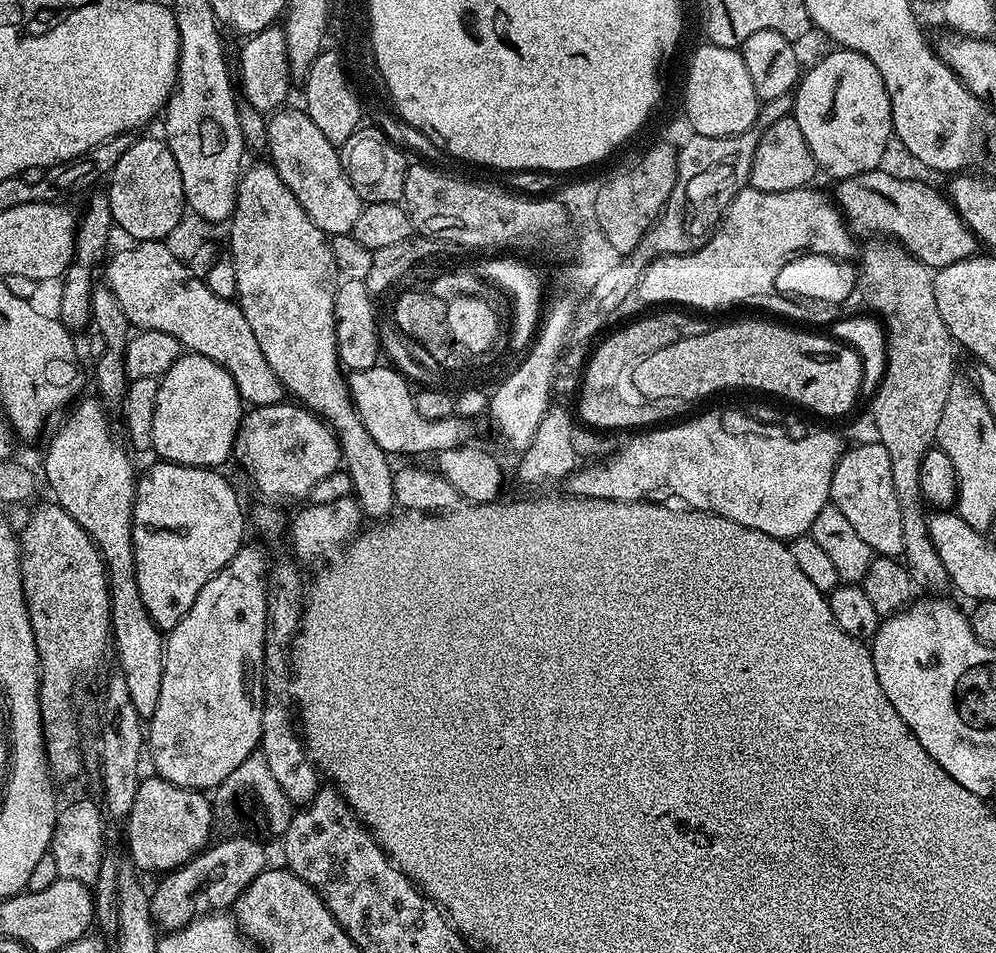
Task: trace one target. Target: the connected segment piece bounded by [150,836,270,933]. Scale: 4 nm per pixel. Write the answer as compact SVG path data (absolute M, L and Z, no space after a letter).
M232 836L229 840L217 839L215 843L199 852L193 860L180 868L173 868L163 877L164 880L150 892L152 902L152 920L157 929L165 933L184 928L191 920L211 913L213 910L224 910L235 905L237 898L269 867L268 852L256 840L248 836Z

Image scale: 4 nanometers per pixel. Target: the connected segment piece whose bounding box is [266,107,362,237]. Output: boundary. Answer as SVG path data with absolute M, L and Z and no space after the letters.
M299 107L287 108L271 113L267 121L266 152L270 162L278 170L282 182L290 186L290 194L298 198L302 210L306 210L314 226L321 228L329 237L347 236L351 233L354 222L358 222L362 202L354 186L350 186L350 178L346 178L337 145L331 144L323 136L322 130L314 126L307 112Z

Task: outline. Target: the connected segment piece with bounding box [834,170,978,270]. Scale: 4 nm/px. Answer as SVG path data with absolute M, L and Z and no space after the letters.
M884 171L863 172L835 185L834 200L848 231L863 238L872 238L877 234L891 238L933 270L969 260L977 251L977 238L956 213L956 207L947 195L920 180L903 180Z

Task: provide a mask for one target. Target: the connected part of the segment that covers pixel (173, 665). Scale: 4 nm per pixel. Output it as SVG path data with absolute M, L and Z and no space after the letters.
M245 546L238 550L236 557L218 574L214 574L198 590L194 598L194 606L186 610L186 614L167 633L164 642L164 669L162 670L162 690L158 693L158 706L146 724L146 748L152 752L152 764L155 775L169 780L174 786L182 786L193 790L215 790L230 774L237 770L260 746L260 714L264 711L264 639L266 638L266 622L268 621L268 570L270 560L264 557L260 548Z

